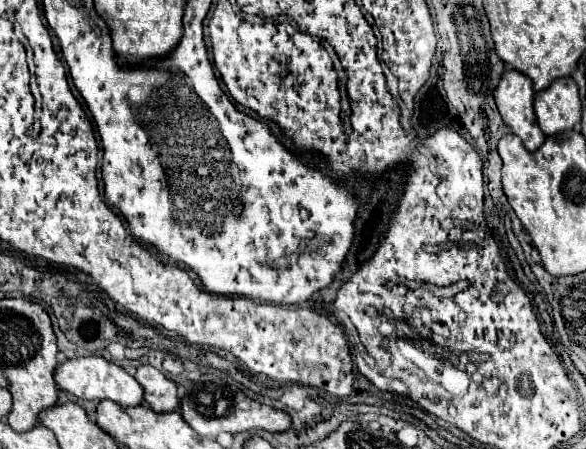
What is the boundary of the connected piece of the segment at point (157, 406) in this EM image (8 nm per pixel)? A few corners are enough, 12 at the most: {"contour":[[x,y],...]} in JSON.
{"contour":[[139,366],[133,378],[155,412],[179,408],[177,384],[157,368]]}

